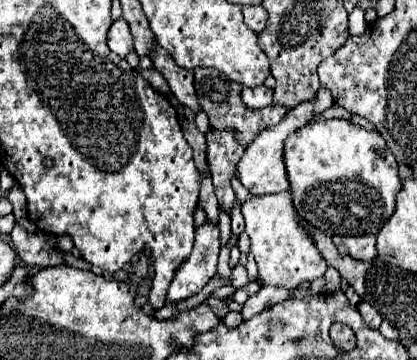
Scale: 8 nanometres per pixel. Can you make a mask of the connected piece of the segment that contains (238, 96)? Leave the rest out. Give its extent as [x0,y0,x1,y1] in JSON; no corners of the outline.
[194,69,288,147]

